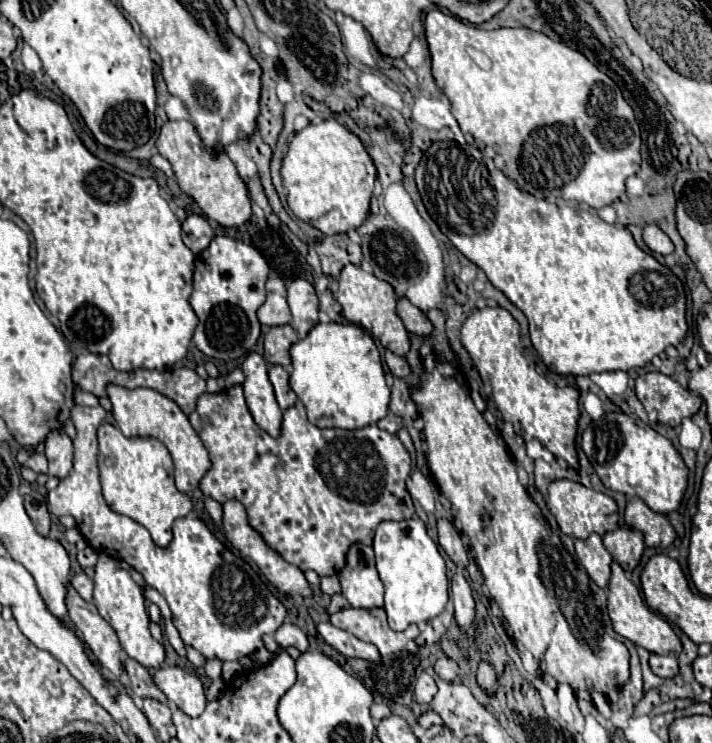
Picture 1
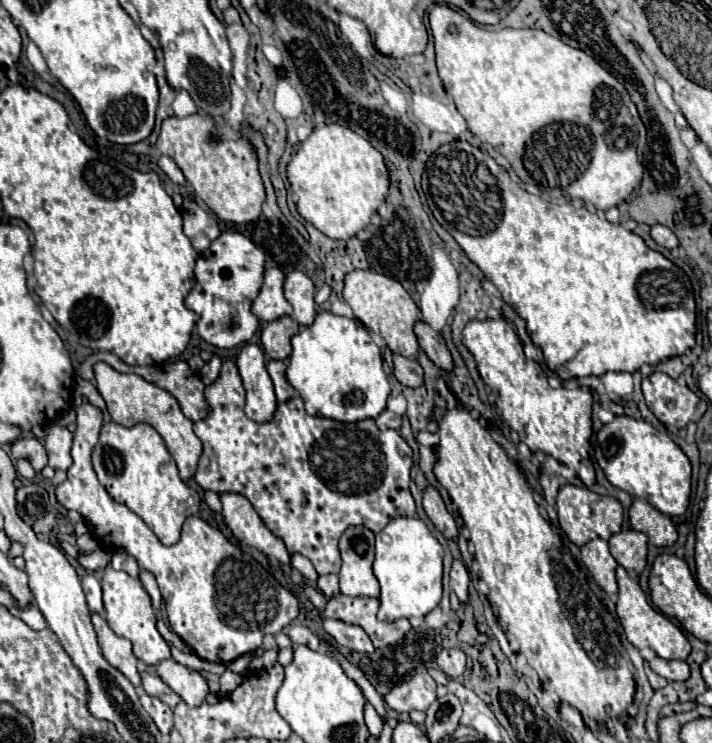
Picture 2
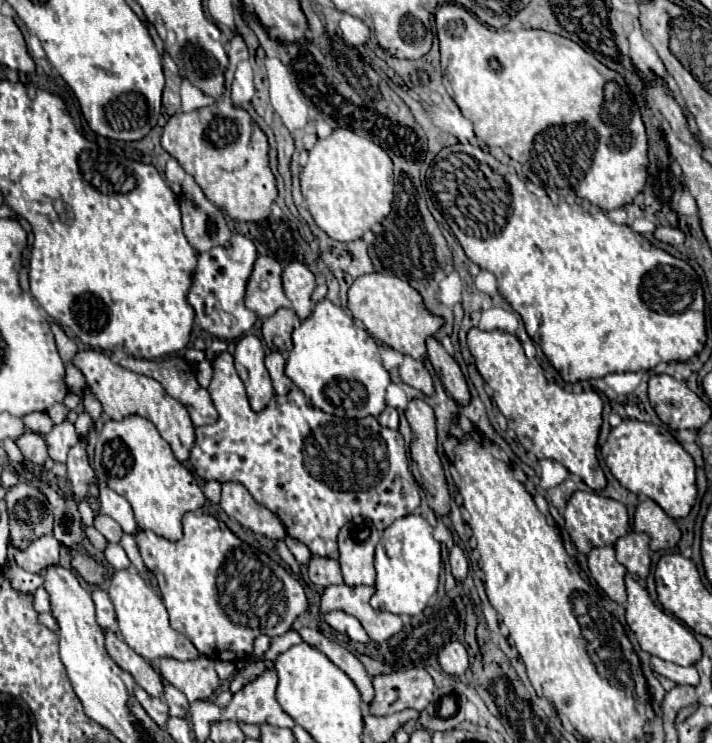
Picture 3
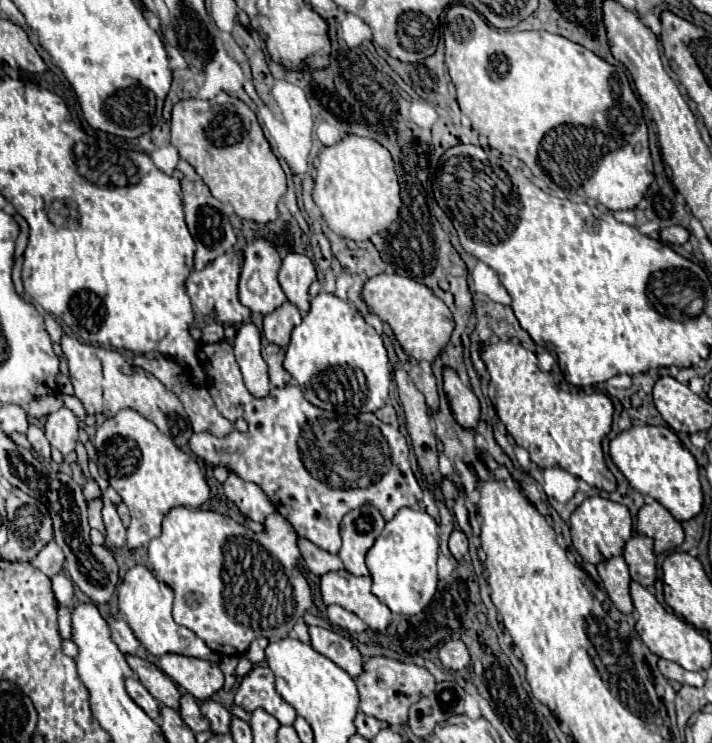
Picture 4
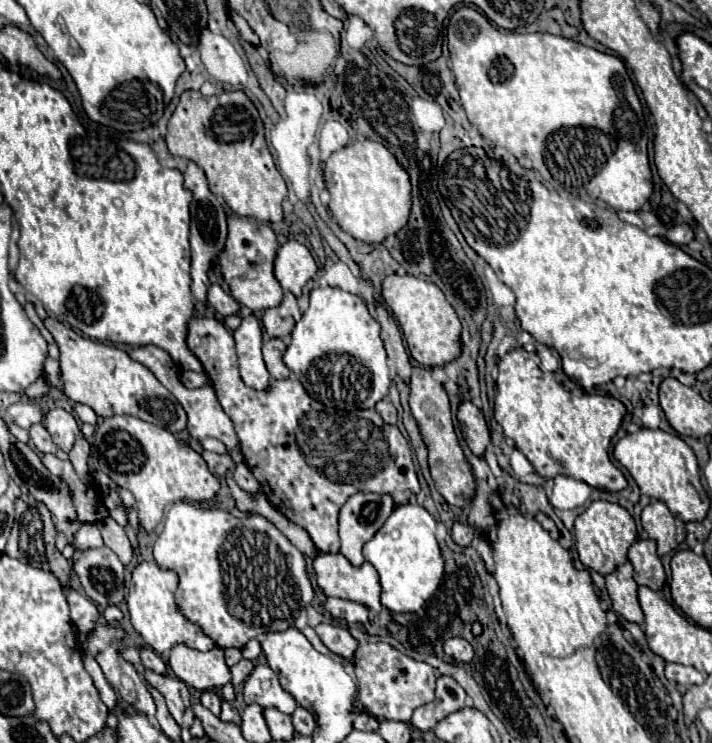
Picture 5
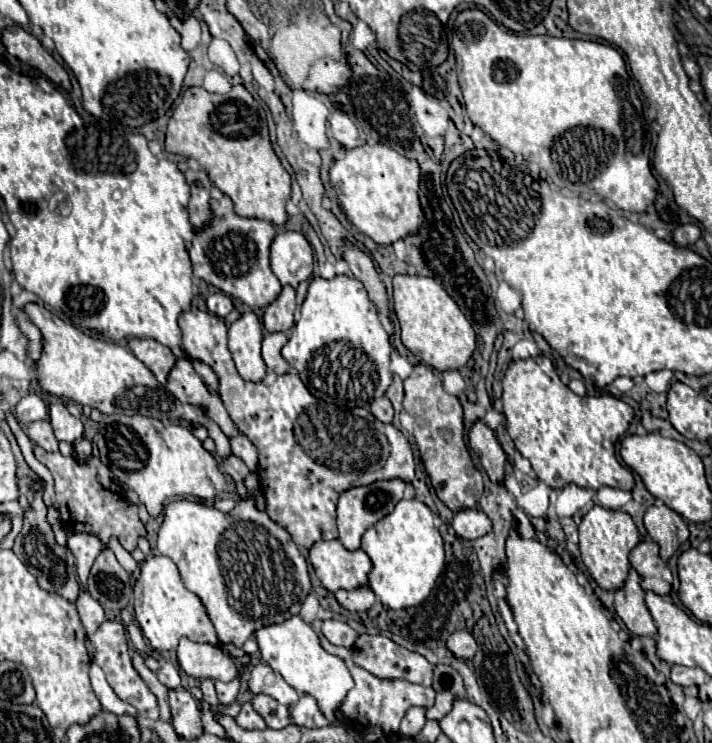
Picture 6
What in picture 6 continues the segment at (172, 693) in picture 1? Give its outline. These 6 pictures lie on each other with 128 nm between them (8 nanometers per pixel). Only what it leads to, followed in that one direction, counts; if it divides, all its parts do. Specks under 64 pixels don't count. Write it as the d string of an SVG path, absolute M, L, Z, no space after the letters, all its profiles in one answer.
M182 638L176 654L180 668L194 678L212 678L230 682L238 676L238 666L234 658L220 646Z

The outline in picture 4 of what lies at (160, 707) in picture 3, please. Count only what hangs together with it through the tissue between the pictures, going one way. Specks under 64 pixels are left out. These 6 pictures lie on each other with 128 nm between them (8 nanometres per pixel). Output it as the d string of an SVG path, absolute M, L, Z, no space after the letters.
M128 678L128 680L126 680L126 690L128 690L128 696L130 696L152 720L158 720L158 718L160 718L158 700L156 700L136 678Z

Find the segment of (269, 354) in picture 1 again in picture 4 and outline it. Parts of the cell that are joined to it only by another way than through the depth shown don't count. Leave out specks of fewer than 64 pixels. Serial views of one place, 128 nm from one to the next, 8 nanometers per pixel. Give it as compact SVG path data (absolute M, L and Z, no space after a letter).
M284 302L280 308L264 316L264 336L268 342L274 342L286 348L290 342L290 332L300 322L302 322L302 316L298 308L292 302Z

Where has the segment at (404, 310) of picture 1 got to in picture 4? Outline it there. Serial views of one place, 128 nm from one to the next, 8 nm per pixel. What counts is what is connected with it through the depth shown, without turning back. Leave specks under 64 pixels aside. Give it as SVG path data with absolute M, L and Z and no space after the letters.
M450 368L444 370L444 392L448 396L452 414L456 414L456 420L462 428L474 430L480 422L480 402L474 396L470 388L466 388L458 374Z

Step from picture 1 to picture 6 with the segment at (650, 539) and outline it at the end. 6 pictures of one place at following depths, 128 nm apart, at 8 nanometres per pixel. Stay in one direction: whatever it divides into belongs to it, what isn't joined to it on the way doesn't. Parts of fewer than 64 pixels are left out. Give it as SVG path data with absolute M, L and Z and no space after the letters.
M656 502L646 510L644 526L650 538L660 546L660 558L668 560L688 540L686 520L662 502Z

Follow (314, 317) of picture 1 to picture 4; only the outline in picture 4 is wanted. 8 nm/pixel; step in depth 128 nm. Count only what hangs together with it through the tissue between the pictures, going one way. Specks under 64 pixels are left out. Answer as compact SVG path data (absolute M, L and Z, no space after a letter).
M288 252L282 260L278 280L286 298L294 302L302 314L306 314L310 308L308 288L316 280L316 268L312 260L306 254Z

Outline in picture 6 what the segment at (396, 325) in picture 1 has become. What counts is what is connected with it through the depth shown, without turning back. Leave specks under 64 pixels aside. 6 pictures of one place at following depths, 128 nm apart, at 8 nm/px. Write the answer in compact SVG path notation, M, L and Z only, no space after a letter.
M394 276L394 310L402 330L402 344L438 372L458 370L476 350L476 334L458 304L434 280L422 276Z

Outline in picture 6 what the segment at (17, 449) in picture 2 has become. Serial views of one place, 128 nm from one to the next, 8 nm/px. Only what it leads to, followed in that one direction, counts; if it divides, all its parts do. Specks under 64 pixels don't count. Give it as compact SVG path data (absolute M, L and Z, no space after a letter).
M38 420L38 422L28 424L28 438L34 444L42 446L46 452L58 452L58 440L52 432L50 420Z

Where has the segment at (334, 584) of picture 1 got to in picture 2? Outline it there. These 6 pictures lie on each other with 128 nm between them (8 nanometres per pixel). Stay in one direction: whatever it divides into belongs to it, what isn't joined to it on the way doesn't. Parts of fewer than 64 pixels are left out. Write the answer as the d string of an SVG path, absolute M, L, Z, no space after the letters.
M326 574L326 576L320 576L318 582L316 582L318 590L326 596L326 598L332 598L336 594L340 594L340 586L338 586L338 574Z

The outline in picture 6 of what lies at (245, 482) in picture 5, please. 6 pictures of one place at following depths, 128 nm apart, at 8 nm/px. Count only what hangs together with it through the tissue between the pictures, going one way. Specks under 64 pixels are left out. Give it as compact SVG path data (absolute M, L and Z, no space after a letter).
M230 454L230 456L222 462L222 468L224 468L224 472L230 474L236 482L242 482L244 476L250 472L248 466L246 466L238 456L234 456L234 454Z

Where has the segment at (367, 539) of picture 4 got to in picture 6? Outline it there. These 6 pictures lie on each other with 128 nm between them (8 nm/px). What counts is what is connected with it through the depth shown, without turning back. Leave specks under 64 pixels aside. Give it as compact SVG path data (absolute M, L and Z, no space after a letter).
M394 478L394 480L378 480L368 486L344 490L338 500L338 534L340 534L338 538L340 538L340 542L348 550L360 548L360 538L366 532L366 528L370 528L374 522L378 522L388 512L392 512L392 508L402 500L404 488L406 488L406 482L400 478Z

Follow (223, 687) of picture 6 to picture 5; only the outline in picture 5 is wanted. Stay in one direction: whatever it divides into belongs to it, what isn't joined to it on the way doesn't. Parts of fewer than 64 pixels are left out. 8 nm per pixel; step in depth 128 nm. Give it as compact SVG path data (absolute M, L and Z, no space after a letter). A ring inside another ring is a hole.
M242 658L238 664L234 664L232 666L232 684L234 686L242 684L246 680L246 676L252 672L252 668L254 668L254 664L250 660L246 660L246 658ZM222 700L222 714L220 714L220 718L226 720L226 722L236 722L236 724L240 724L240 714L238 714L238 710L232 708L226 700Z

